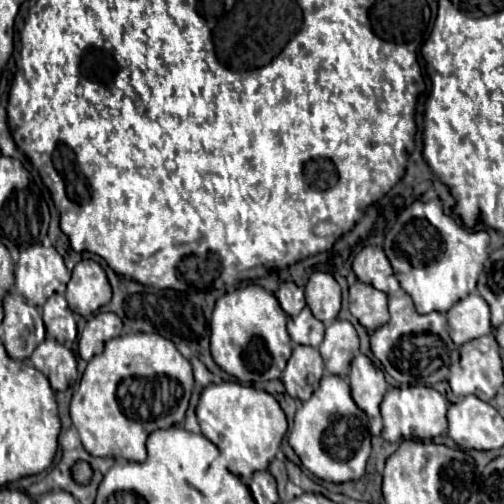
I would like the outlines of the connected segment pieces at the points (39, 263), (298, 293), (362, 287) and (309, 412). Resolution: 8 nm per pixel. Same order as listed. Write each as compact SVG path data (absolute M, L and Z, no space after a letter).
M31 245L21 251L15 265L15 287L33 307L41 307L53 293L67 285L69 279L71 273L55 247Z
M287 281L287 283L281 283L281 287L277 289L275 297L279 299L279 304L283 307L283 311L287 315L299 315L302 309L305 307L305 297L302 288L297 287L295 283Z
M357 281L349 287L349 311L367 331L375 331L389 319L387 295L367 283Z
M325 373L319 389L297 409L293 429L289 433L289 445L299 455L305 469L315 477L327 483L357 481L365 475L365 465L371 453L371 433L367 423L367 415L359 411L351 399L349 383L339 375Z

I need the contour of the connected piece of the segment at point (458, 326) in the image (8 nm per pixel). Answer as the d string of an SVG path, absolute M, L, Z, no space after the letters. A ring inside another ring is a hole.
M477 293L455 303L447 311L447 319L449 319L449 335L455 345L463 345L471 339L489 335L493 331L489 305Z

